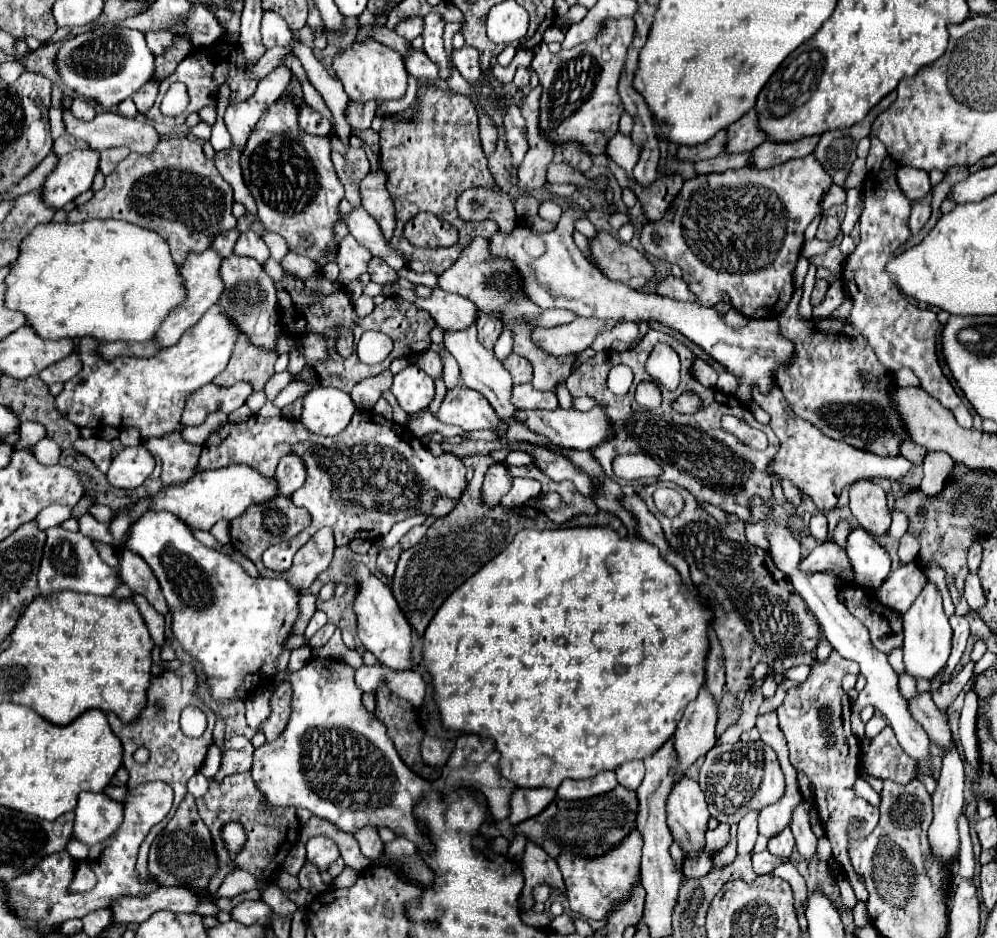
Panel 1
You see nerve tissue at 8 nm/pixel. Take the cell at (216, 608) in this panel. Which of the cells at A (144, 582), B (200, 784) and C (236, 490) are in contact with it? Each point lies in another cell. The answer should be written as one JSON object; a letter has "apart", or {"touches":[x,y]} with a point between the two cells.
{"A":{"touches":[152,574]},"B":"apart","C":{"touches":[173,514]}}

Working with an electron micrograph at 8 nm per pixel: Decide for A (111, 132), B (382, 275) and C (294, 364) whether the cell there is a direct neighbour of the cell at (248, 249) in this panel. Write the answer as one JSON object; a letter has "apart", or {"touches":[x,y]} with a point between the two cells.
{"A":"apart","B":"apart","C":"apart"}

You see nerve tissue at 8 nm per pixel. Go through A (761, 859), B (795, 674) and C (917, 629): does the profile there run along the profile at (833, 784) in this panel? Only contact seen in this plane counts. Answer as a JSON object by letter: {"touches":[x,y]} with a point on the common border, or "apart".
{"A":"apart","B":{"touches":[807,676]},"C":"apart"}

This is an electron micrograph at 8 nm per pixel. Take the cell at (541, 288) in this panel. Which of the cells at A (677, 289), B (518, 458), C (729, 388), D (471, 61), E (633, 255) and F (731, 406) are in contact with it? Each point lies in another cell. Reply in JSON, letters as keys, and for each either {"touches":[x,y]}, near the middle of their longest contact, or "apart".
{"A":{"touches":[676,300]},"B":"apart","C":{"touches":[736,378]},"D":"apart","E":{"touches":[617,281]},"F":{"touches":[740,399]}}

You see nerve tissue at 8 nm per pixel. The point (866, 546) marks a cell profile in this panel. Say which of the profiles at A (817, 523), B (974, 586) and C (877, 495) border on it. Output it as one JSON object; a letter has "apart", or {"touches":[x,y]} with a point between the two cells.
{"A":"apart","B":"apart","C":{"touches":[867,530]}}

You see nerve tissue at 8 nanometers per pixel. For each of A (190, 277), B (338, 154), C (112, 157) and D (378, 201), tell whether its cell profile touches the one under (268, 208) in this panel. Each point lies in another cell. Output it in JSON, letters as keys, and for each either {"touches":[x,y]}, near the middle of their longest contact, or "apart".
{"A":"apart","B":{"touches":[334,167]},"C":"apart","D":"apart"}

